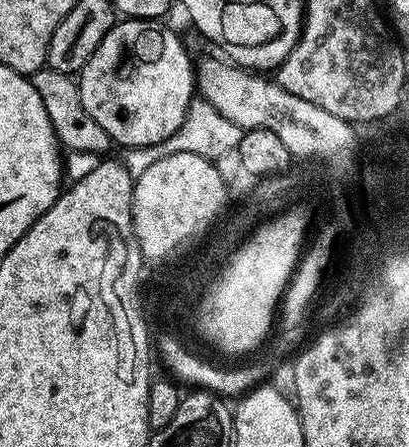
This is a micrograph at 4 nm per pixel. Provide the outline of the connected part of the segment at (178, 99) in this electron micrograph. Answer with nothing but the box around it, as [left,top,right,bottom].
[77,18,196,149]

